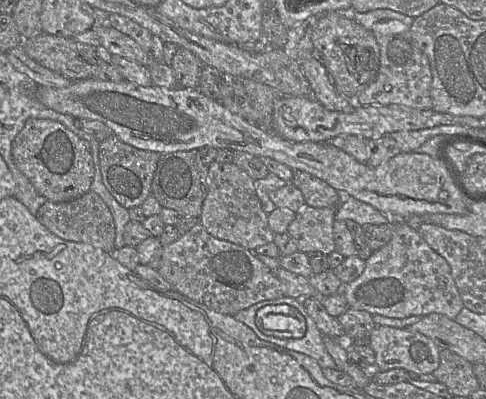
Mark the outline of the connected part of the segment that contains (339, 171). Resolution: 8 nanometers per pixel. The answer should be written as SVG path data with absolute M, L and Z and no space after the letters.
M86 78L72 80L69 86L63 88L38 86L37 99L47 108L75 119L101 121L122 142L138 149L167 154L214 147L269 157L293 171L304 171L318 177L343 196L352 196L370 204L390 215L392 220L404 220L415 226L428 214L463 215L469 211L469 202L462 197L444 163L438 158L425 153L400 152L372 167L358 162L331 142L286 140L232 113L197 88L144 87L126 80L112 82Z

